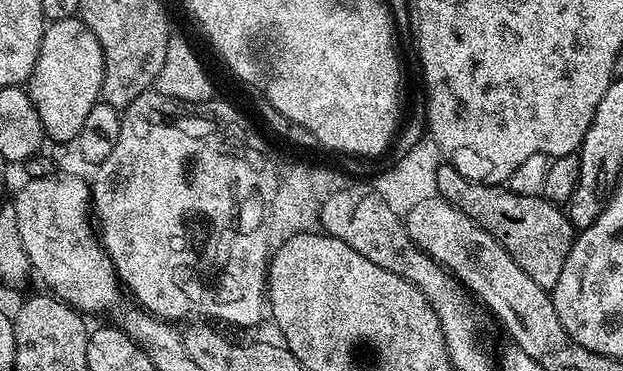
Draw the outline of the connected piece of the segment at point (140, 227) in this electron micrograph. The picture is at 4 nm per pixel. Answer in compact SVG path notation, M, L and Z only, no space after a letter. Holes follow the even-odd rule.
M147 91L138 95L136 99L123 110L118 131L118 143L114 143L114 151L106 155L102 164L95 166L96 178L91 178L92 190L91 212L94 214L95 224L98 226L98 236L108 257L114 263L116 274L120 276L120 283L134 298L146 313L153 313L155 317L163 317L166 321L180 323L183 317L196 317L201 313L204 317L213 317L216 321L225 321L228 325L259 326L266 317L266 282L268 280L268 263L270 248L265 242L264 215L269 213L269 202L275 189L275 178L272 166L265 160L261 144L265 138L261 134L248 130L248 121L232 105L224 101L179 101L173 97L162 95L158 91ZM191 217L201 217L208 229L216 230L216 241L209 236L203 240L204 252L199 256L192 249L192 241L188 238L188 229L184 224Z

